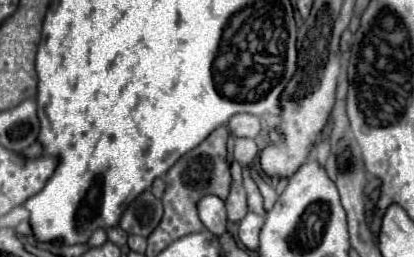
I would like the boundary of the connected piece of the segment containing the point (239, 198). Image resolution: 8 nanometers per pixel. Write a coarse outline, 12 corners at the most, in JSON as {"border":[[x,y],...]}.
{"border":[[230,166],[232,184],[226,198],[226,212],[240,222],[248,212],[242,186],[242,166]]}

